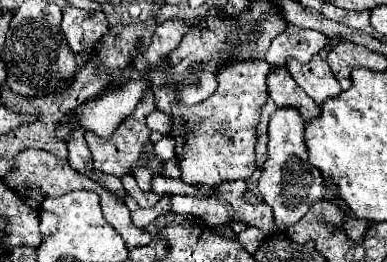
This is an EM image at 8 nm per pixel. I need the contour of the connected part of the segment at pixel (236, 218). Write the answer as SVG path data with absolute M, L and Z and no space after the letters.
M233 180L233 182L223 182L219 186L215 186L215 192L207 198L197 198L197 196L171 196L171 212L175 214L191 214L191 216L199 216L207 226L225 226L231 222L243 222L245 226L255 226L259 228L265 236L275 234L277 232L277 224L275 224L275 216L271 207L263 203L251 204L245 200L245 192L247 192L247 184L243 180Z

